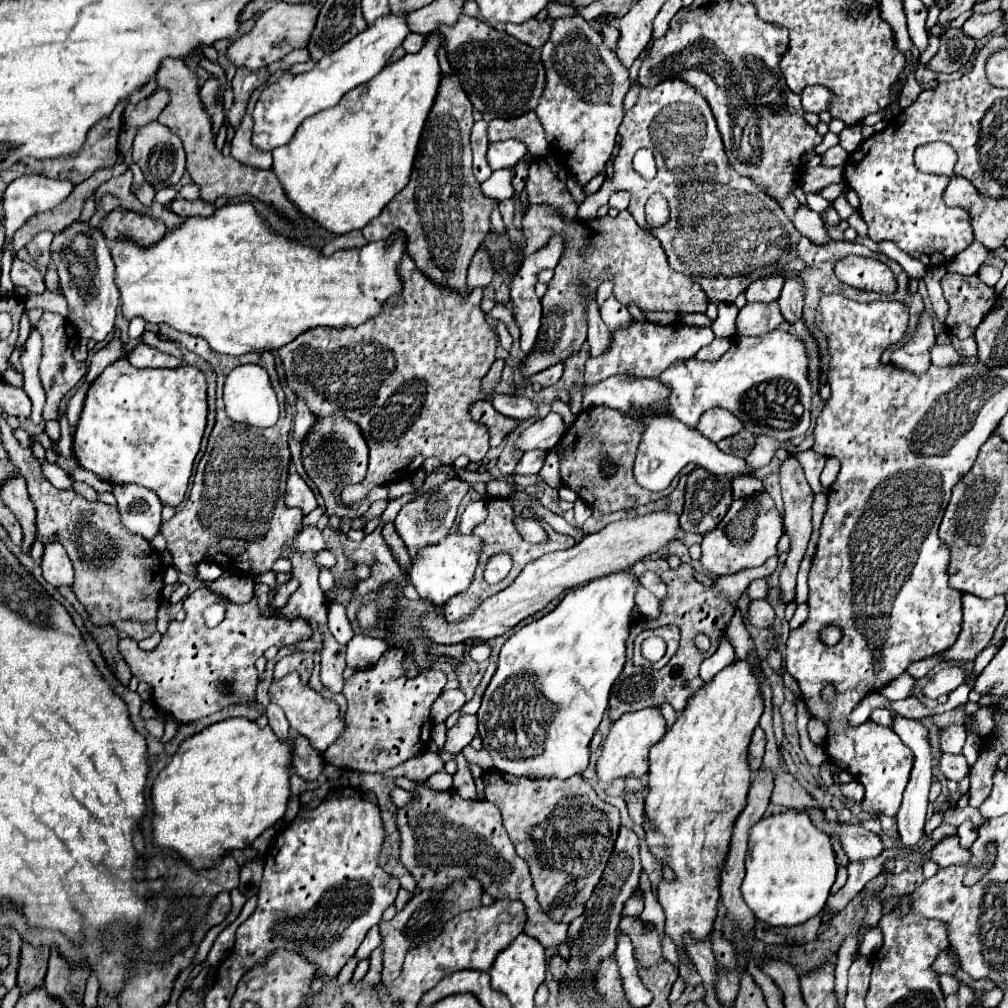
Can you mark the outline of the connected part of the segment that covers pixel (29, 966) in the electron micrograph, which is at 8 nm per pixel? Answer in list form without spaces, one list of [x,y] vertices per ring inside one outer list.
[[[22,945],[20,969],[18,969],[18,987],[22,993],[28,993],[44,985],[48,957],[50,951],[46,949],[32,949],[30,945]]]

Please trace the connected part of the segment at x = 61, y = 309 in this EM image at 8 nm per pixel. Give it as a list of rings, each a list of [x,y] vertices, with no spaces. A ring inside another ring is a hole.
[[[44,291],[42,295],[28,295],[25,299],[25,311],[32,309],[32,307],[40,307],[44,311],[54,311],[64,315],[64,319],[68,319],[68,305],[66,299],[62,297],[61,292],[58,291]]]

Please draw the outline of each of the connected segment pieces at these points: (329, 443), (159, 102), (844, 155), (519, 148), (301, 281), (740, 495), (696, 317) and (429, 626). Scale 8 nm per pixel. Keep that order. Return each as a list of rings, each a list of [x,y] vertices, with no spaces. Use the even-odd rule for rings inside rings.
[[[322,419],[314,423],[314,427],[310,429],[310,435],[306,437],[306,443],[302,443],[302,459],[304,459],[304,469],[308,477],[314,481],[314,485],[318,487],[326,503],[328,517],[336,515],[340,519],[356,519],[356,517],[362,517],[374,501],[388,497],[388,491],[374,489],[370,497],[364,499],[364,503],[354,503],[354,507],[346,507],[344,503],[338,501],[338,487],[342,487],[342,483],[362,481],[368,467],[366,441],[362,439],[362,433],[358,431],[358,427],[354,427],[354,423],[348,423],[348,419]]]
[[[158,89],[150,99],[140,101],[138,105],[128,103],[124,109],[124,125],[138,129],[148,125],[150,121],[156,121],[166,103],[168,103],[168,93],[162,89]]]
[[[838,144],[821,155],[821,165],[830,168],[840,165],[844,166],[849,156],[850,154]]]
[[[506,139],[492,143],[488,149],[488,163],[492,169],[504,169],[504,167],[514,167],[526,153],[526,145],[520,143],[518,139]]]
[[[250,201],[224,205],[210,217],[188,217],[182,227],[166,233],[166,237],[150,249],[140,249],[128,239],[120,239],[112,247],[116,285],[126,319],[144,317],[154,325],[168,323],[176,331],[204,337],[212,351],[236,357],[250,351],[276,351],[314,327],[358,327],[380,315],[386,301],[404,289],[404,281],[398,273],[404,253],[406,239],[402,233],[394,233],[390,245],[386,245],[386,241],[372,241],[356,249],[340,249],[332,255],[324,255],[302,239],[296,241],[272,231]]]
[[[737,477],[732,480],[732,497],[736,499],[746,499],[746,497],[752,497],[756,493],[764,493],[764,485],[761,480],[755,477]]]
[[[684,313],[680,315],[680,319],[686,323],[686,325],[698,325],[698,327],[710,327],[712,325],[712,319],[704,313]]]
[[[654,511],[654,513],[646,513],[646,515],[620,519],[616,523],[606,525],[602,531],[586,535],[580,543],[576,543],[570,549],[556,551],[556,553],[544,555],[544,559],[528,563],[510,587],[506,587],[504,591],[486,599],[474,611],[474,615],[470,615],[470,619],[464,619],[462,623],[458,623],[458,627],[450,627],[450,623],[446,623],[446,619],[438,617],[436,613],[430,613],[422,621],[422,625],[426,627],[426,635],[434,643],[444,643],[444,645],[464,643],[468,637],[472,637],[476,641],[500,637],[506,631],[510,631],[514,625],[518,625],[522,619],[526,619],[528,615],[538,613],[562,591],[584,585],[590,579],[598,579],[602,575],[618,571],[618,569],[626,569],[626,567],[630,569],[642,557],[662,551],[664,547],[670,545],[670,541],[676,539],[678,531],[680,531],[678,515],[674,515],[672,511]]]

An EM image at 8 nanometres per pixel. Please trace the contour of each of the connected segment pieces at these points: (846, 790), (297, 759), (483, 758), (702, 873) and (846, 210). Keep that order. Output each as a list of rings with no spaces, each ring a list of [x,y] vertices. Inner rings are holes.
[[[852,781],[848,785],[840,785],[840,791],[842,791],[842,795],[850,807],[860,805],[864,799],[864,787],[858,781]]]
[[[306,737],[294,739],[294,771],[304,781],[318,781],[324,775],[324,761],[322,755],[310,745]]]
[[[464,749],[462,751],[468,759],[468,763],[476,763],[480,765],[484,771],[492,771],[494,769],[494,763],[492,763],[492,757],[482,749],[482,751],[474,751],[474,749]]]
[[[750,651],[746,659],[734,661],[730,667],[722,669],[710,681],[706,681],[690,699],[676,723],[666,731],[666,735],[654,743],[650,749],[650,773],[646,791],[646,835],[648,847],[660,863],[666,863],[674,871],[674,881],[662,881],[658,885],[658,901],[666,913],[666,933],[682,947],[682,935],[690,933],[696,939],[708,939],[714,919],[720,869],[728,851],[730,835],[736,817],[746,807],[746,795],[750,789],[750,765],[748,765],[748,745],[752,731],[764,713],[764,699],[760,693],[760,655]]]
[[[844,185],[844,191],[840,193],[840,197],[834,201],[834,209],[838,211],[838,215],[840,215],[840,219],[848,219],[848,215],[852,213],[852,207],[850,207],[850,203],[846,201],[846,191],[848,191],[848,187]]]

